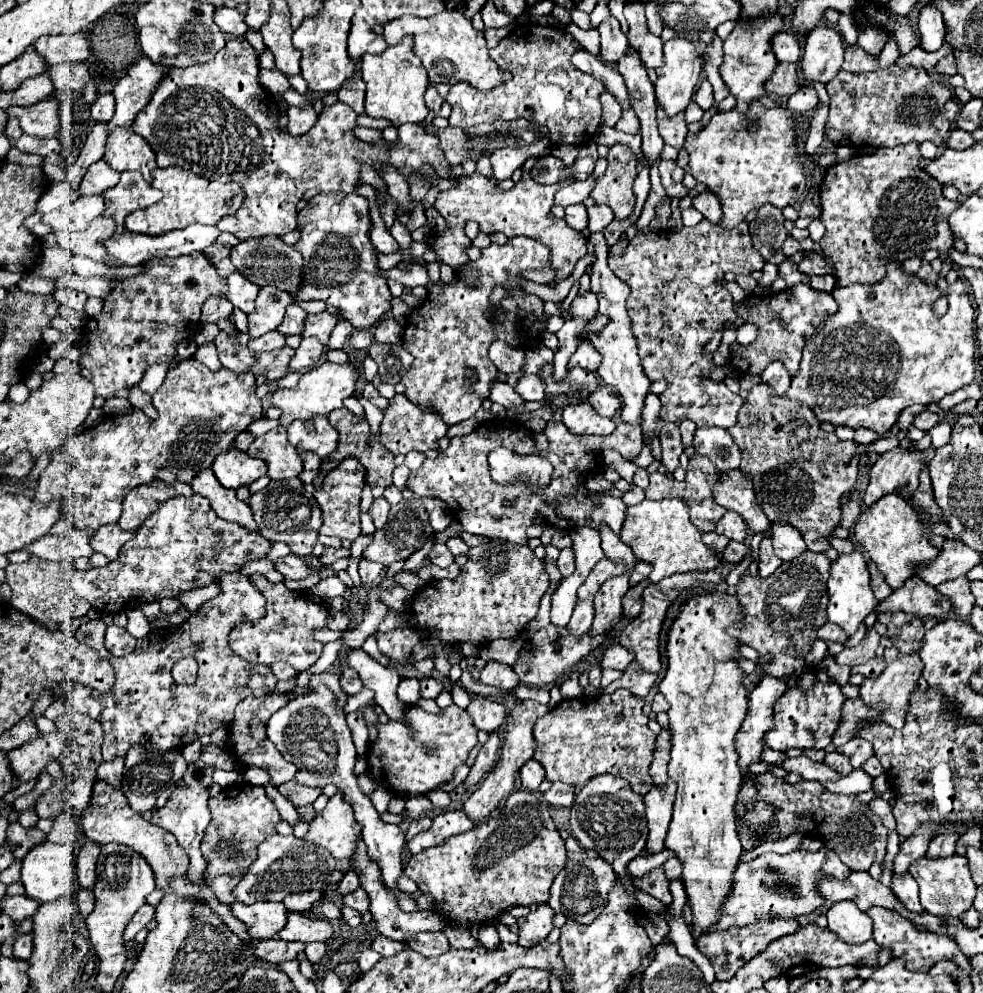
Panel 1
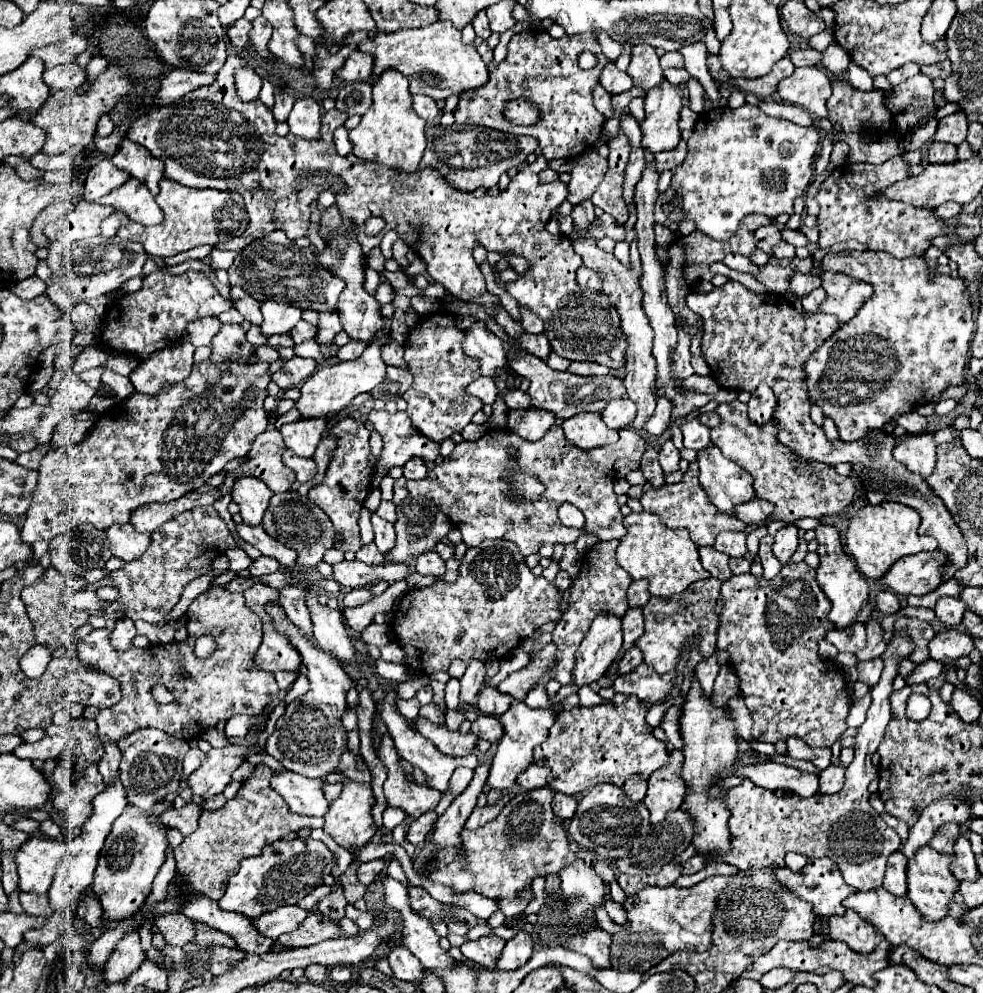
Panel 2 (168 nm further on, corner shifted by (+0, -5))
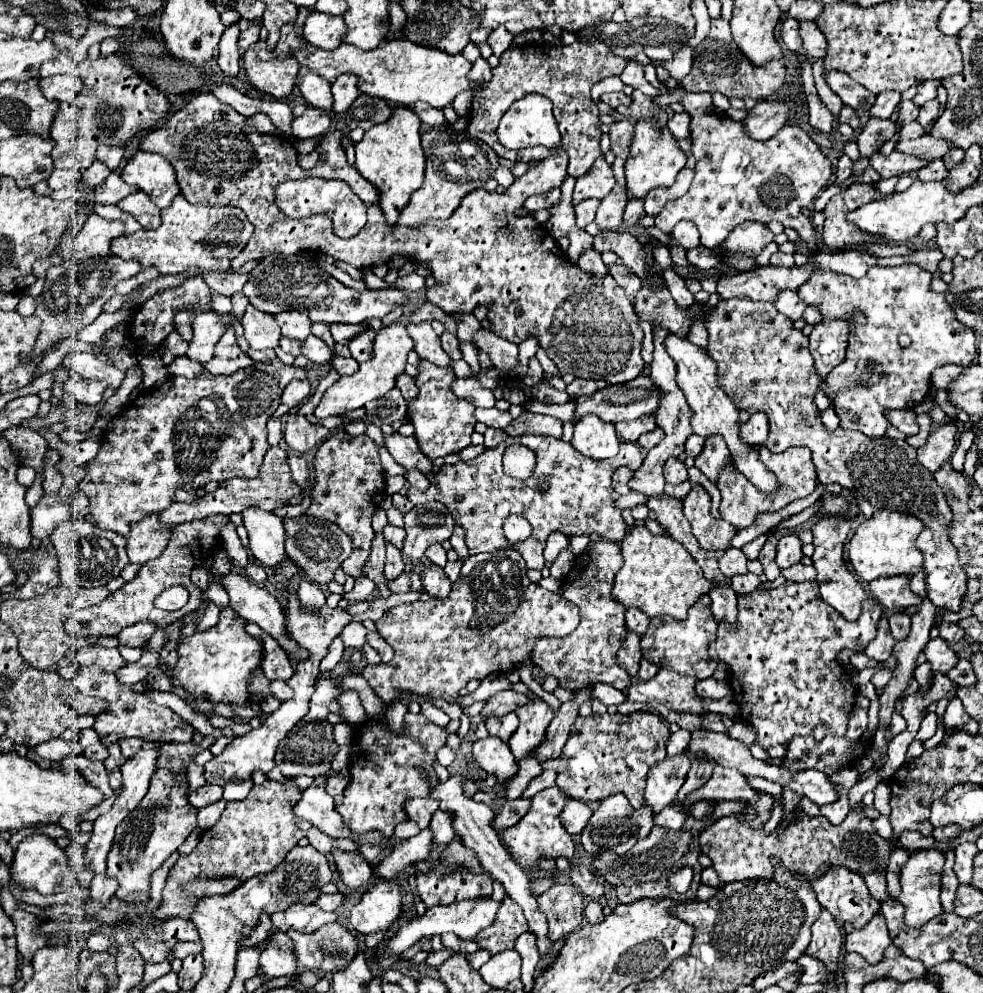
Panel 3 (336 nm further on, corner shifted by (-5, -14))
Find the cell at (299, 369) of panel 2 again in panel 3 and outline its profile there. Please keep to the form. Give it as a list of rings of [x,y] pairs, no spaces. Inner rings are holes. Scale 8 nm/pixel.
[[[303,380],[303,382],[291,382],[291,386],[287,386],[287,390],[283,392],[281,404],[279,404],[279,408],[275,410],[273,418],[281,418],[281,416],[283,416],[283,414],[287,414],[291,408],[301,406],[301,404],[303,404],[303,400],[307,400],[309,392],[311,392],[309,380]]]

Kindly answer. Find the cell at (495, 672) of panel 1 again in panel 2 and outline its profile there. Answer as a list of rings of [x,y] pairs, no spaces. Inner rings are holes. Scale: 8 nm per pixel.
[[[486,685],[480,695],[478,695],[478,709],[486,715],[494,715],[500,717],[504,711],[510,709],[510,703],[514,699],[508,693],[500,693],[496,687]]]

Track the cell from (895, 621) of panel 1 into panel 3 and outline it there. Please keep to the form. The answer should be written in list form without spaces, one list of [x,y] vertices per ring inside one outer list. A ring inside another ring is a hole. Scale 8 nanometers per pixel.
[[[941,638],[929,640],[929,644],[925,646],[925,656],[931,668],[941,674],[947,674],[959,662],[959,656],[955,654],[955,650],[951,650],[947,642],[941,642]]]

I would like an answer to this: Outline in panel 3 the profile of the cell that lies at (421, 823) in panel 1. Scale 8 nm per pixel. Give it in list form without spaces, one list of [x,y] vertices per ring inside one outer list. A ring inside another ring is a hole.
[[[437,810],[437,814],[431,818],[431,830],[435,832],[435,844],[447,844],[455,838],[455,830],[451,826],[453,814]]]

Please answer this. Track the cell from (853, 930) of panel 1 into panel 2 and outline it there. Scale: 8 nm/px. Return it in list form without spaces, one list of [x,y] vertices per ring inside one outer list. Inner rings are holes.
[[[848,909],[844,915],[832,915],[828,919],[828,929],[830,939],[844,941],[856,953],[870,953],[884,939],[878,929],[866,925],[866,921]]]

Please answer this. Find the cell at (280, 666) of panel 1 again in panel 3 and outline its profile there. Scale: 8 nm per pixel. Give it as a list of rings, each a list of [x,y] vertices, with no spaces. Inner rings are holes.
[[[273,680],[269,688],[271,688],[271,696],[275,696],[279,702],[285,702],[287,698],[291,698],[291,688],[283,680]]]

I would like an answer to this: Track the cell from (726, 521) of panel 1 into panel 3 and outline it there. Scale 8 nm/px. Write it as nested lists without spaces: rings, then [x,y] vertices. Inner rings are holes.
[[[727,548],[725,554],[719,558],[719,570],[729,578],[737,576],[737,574],[747,574],[745,554],[737,548]]]

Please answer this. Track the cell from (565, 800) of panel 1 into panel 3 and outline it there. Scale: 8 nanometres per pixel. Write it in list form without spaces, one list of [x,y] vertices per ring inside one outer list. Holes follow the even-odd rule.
[[[569,800],[569,804],[565,806],[563,814],[561,814],[561,822],[563,822],[563,828],[575,836],[575,834],[581,834],[583,828],[587,826],[591,818],[591,808],[579,800]]]

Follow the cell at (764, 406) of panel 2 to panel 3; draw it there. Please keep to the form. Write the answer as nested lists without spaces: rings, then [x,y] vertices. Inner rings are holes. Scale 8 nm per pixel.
[[[753,414],[741,428],[739,428],[739,438],[749,444],[749,446],[759,446],[765,444],[767,438],[767,418],[763,414]]]

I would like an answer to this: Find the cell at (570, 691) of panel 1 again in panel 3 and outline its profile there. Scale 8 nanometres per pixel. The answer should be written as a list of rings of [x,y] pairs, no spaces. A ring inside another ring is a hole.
[[[611,540],[589,542],[589,546],[575,558],[573,568],[563,580],[563,596],[579,606],[581,622],[579,626],[561,640],[539,638],[533,646],[531,658],[533,664],[543,672],[557,676],[559,686],[567,690],[581,690],[585,686],[593,686],[597,682],[605,682],[623,690],[631,684],[631,678],[619,664],[615,662],[615,654],[623,644],[627,634],[625,628],[625,608],[613,602],[611,598],[611,582],[623,564],[621,548]]]

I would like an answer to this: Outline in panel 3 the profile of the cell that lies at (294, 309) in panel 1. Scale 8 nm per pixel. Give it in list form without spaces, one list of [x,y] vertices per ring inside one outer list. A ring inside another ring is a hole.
[[[313,334],[303,342],[301,354],[305,354],[305,356],[307,356],[311,362],[315,362],[315,364],[325,364],[325,362],[329,362],[329,360],[333,358],[333,354],[331,354],[331,350],[327,348],[327,344],[325,344],[321,338],[313,336]]]

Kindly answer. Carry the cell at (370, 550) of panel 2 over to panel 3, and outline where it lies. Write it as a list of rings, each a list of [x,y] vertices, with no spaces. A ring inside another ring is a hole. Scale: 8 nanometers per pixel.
[[[377,532],[375,538],[373,538],[369,562],[367,562],[367,566],[365,566],[365,576],[375,582],[383,598],[388,598],[391,592],[389,592],[389,588],[385,586],[387,580],[383,578],[383,562],[385,562],[385,540],[383,540],[383,532]]]

